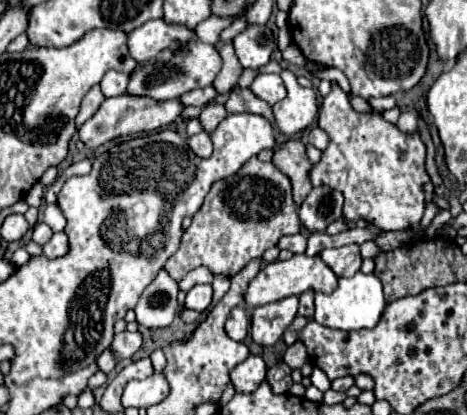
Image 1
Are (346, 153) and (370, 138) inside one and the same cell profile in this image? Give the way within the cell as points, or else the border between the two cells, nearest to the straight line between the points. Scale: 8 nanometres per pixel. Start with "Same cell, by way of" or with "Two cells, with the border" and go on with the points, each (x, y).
Same cell, by way of (370, 139)

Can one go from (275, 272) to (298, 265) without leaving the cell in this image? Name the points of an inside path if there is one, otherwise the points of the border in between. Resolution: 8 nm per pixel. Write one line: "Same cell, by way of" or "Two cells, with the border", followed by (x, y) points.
Same cell, by way of (286, 269)

